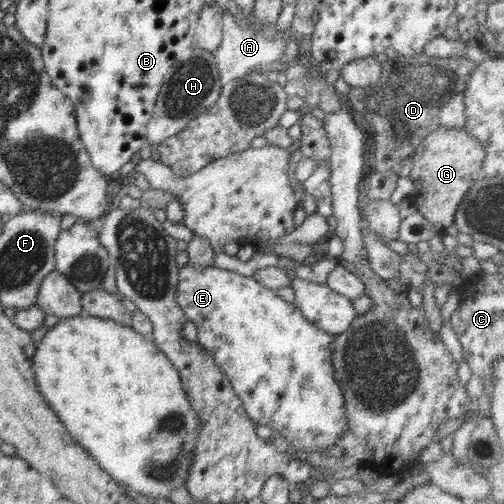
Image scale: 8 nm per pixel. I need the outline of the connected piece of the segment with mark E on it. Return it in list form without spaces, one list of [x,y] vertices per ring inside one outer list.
[[[190,262],[179,268],[178,284],[176,287],[176,300],[180,305],[182,312],[186,315],[188,321],[193,322],[197,326],[197,346],[203,346],[208,353],[212,354],[218,368],[228,377],[234,392],[242,401],[243,407],[247,415],[257,425],[266,425],[281,433],[281,435],[299,451],[300,457],[306,452],[325,452],[331,449],[338,439],[347,431],[345,425],[346,409],[344,408],[344,400],[342,400],[342,389],[336,382],[334,376],[334,367],[332,364],[332,352],[334,352],[335,335],[320,330],[316,325],[312,324],[301,312],[294,306],[277,295],[275,290],[266,288],[253,277],[243,276],[233,271],[220,269],[215,264],[207,267],[195,267]]]

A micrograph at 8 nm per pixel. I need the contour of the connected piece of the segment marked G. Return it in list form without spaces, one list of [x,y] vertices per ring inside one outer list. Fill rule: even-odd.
[[[440,125],[440,128],[436,128],[436,132],[431,132],[430,136],[426,136],[422,140],[412,155],[413,166],[409,178],[415,186],[415,190],[410,194],[410,203],[418,208],[420,215],[424,216],[438,231],[444,231],[453,224],[464,195],[478,179],[478,170],[482,168],[482,160],[484,160],[484,148],[480,146],[480,142],[472,140],[472,136],[469,136],[463,128],[458,130],[458,128],[446,128],[446,126]]]

